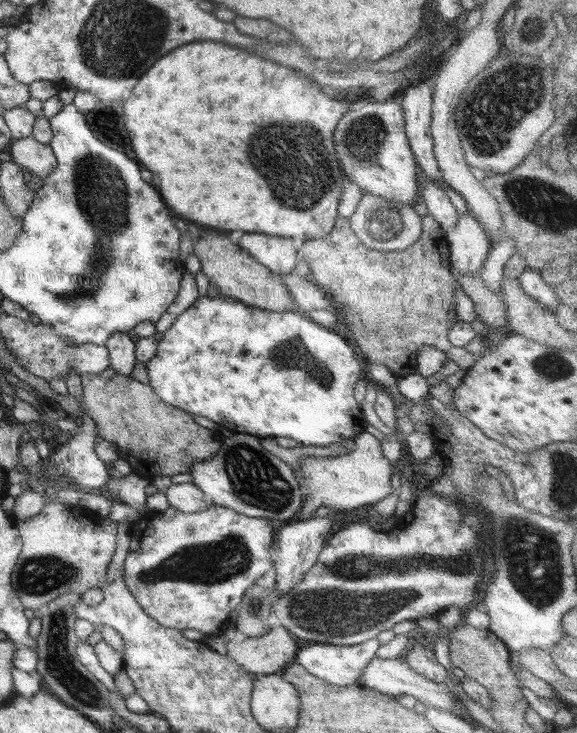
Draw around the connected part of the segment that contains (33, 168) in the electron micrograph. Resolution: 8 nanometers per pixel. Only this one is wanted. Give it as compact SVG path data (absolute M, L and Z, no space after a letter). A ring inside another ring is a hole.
M32 135L12 139L10 154L16 164L42 180L50 177L50 173L56 169L57 158L50 145L38 142Z

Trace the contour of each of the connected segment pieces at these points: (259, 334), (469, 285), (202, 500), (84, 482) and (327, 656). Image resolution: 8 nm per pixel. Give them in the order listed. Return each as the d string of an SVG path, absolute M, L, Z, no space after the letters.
M219 294L210 298L208 295L200 296L196 302L187 308L174 324L163 332L164 337L157 342L157 353L152 360L146 364L146 375L148 375L148 386L160 396L168 406L174 406L178 410L184 410L188 414L207 417L221 427L228 428L234 433L250 434L264 438L284 437L295 440L299 445L305 446L329 446L348 439L357 440L364 432L365 419L360 404L355 400L355 385L365 377L368 364L358 354L358 351L343 335L328 327L320 325L312 319L292 311L269 311L248 306L235 298Z
M460 273L456 281L466 296L475 304L478 320L487 327L481 336L485 342L485 350L481 354L475 355L477 359L506 338L504 326L506 326L507 320L507 306L501 299L499 292L490 290L479 274L463 275Z
M172 483L165 495L171 508L184 514L194 514L212 507L213 501L192 483Z
M88 415L82 416L82 424L77 427L74 438L68 444L62 444L54 454L51 454L46 460L42 460L44 466L44 476L59 484L74 484L79 490L98 491L104 488L108 475L107 466L95 452L97 426Z
M376 638L354 646L308 644L307 648L299 648L295 662L302 664L310 674L330 684L356 685L368 663L376 657L379 646Z

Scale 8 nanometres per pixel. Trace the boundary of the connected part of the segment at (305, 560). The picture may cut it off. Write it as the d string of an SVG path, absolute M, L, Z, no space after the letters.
M311 518L293 520L282 523L277 527L274 542L276 543L277 558L273 564L276 572L275 591L273 597L278 597L296 584L302 582L304 575L316 564L320 556L321 548L326 542L326 538L332 534L332 518Z

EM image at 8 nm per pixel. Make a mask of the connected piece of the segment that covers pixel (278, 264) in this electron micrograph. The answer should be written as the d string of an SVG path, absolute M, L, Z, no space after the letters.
M244 233L240 245L251 254L260 264L276 274L290 274L298 259L299 242L292 238L280 238L267 234Z

